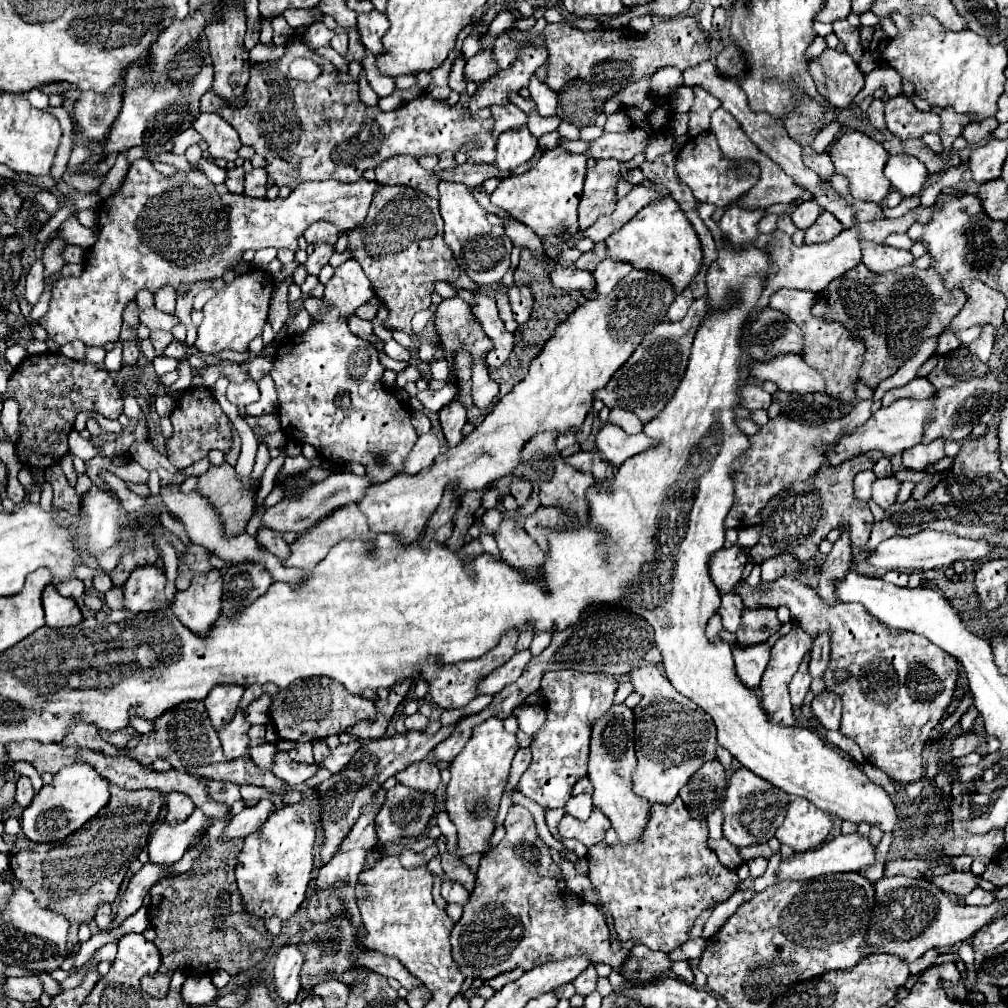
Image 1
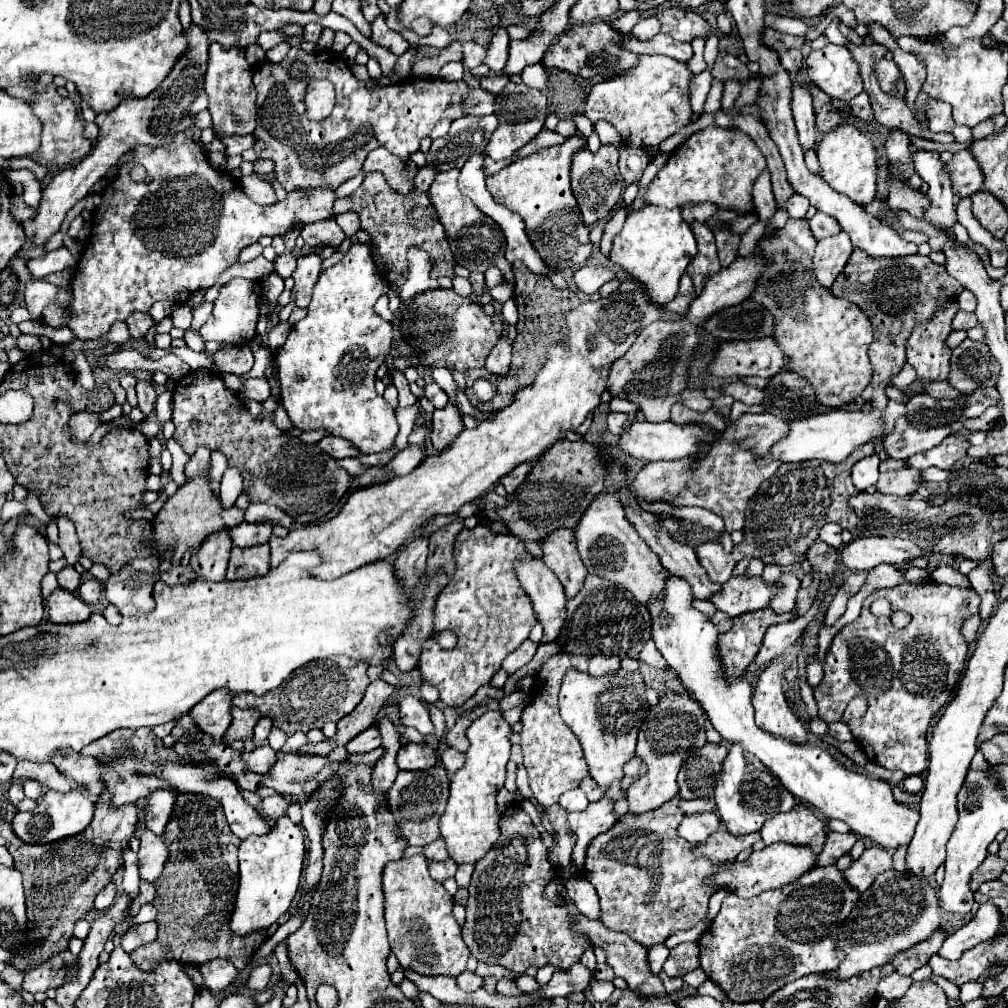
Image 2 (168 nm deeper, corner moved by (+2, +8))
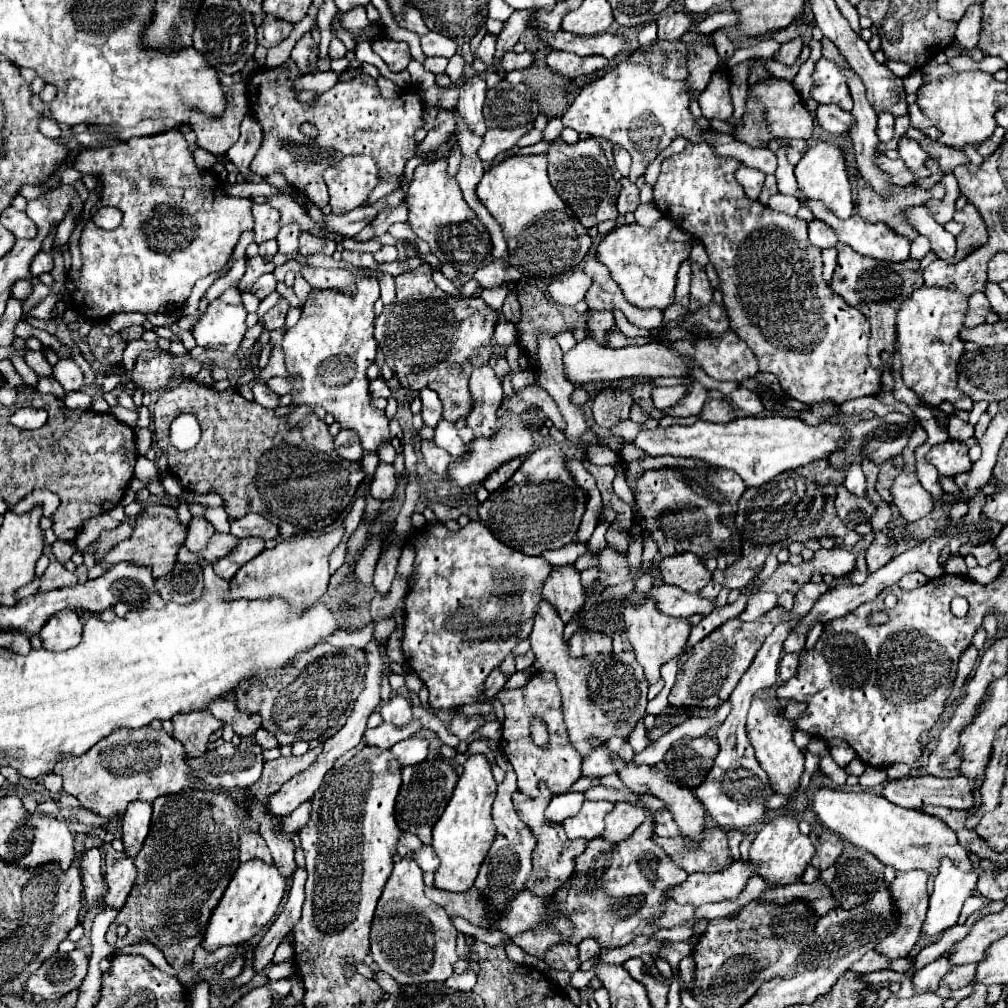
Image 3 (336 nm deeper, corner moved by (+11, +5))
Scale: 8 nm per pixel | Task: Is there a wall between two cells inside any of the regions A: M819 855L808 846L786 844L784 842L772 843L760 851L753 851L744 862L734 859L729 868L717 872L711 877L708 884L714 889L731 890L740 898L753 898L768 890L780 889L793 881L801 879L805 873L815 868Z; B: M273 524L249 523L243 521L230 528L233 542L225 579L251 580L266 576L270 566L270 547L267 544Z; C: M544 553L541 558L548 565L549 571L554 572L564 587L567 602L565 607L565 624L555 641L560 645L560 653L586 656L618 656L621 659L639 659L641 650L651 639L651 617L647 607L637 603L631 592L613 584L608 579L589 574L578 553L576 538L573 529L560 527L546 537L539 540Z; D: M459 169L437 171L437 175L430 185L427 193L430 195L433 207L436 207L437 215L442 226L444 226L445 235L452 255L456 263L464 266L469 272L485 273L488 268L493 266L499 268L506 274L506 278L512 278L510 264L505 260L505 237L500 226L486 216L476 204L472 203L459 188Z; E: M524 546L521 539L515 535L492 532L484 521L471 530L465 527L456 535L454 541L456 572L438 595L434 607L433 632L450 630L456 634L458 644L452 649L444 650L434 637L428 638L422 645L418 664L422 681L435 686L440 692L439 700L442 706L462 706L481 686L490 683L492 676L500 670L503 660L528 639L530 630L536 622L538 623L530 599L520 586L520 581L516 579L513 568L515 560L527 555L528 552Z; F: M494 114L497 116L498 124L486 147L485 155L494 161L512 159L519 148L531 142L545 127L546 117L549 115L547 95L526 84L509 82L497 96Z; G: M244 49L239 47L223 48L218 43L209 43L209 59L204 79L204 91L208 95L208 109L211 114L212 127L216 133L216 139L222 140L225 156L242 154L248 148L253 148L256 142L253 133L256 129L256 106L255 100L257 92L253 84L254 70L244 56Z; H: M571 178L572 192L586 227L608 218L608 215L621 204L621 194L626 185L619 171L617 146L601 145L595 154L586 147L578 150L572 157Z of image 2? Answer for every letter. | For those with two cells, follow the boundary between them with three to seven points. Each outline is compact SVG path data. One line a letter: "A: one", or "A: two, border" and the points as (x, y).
A: one
B: two, border (266, 543), (258, 543), (248, 547), (233, 545)
C: two, border (589, 574), (584, 578), (581, 588), (572, 597), (567, 598)
D: one
E: one
F: one
G: two, border (215, 132), (219, 134), (252, 135)
H: one

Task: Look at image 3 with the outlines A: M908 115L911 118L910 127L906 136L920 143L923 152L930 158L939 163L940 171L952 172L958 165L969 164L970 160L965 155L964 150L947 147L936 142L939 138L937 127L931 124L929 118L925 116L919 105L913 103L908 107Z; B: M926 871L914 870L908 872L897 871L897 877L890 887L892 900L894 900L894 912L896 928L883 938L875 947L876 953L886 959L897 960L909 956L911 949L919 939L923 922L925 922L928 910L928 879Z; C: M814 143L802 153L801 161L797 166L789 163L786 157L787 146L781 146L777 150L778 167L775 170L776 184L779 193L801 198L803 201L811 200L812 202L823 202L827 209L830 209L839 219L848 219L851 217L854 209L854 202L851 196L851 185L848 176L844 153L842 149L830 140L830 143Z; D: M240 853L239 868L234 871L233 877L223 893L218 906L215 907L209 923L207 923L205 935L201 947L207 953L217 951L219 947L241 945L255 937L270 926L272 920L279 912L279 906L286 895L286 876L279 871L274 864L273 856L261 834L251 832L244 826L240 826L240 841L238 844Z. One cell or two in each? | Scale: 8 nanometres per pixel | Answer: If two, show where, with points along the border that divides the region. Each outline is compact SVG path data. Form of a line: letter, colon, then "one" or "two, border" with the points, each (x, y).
A: two, border (911, 126), (914, 126), (935, 141)
B: one
C: two, border (794, 167), (793, 174), (801, 197)
D: two, border (240, 863), (252, 858), (261, 858), (265, 862), (273, 864)

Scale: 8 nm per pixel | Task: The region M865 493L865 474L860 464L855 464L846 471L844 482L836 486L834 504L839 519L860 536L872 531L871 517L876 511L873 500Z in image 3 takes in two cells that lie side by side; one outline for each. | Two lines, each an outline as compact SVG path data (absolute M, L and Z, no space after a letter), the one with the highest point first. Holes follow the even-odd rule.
M855 464L846 471L842 485L845 486L846 491L853 495L858 497L865 496L866 478L860 464Z
M836 486L835 508L839 519L858 535L867 535L872 531L871 517L876 508L873 500L867 496L858 497L845 490L845 486Z

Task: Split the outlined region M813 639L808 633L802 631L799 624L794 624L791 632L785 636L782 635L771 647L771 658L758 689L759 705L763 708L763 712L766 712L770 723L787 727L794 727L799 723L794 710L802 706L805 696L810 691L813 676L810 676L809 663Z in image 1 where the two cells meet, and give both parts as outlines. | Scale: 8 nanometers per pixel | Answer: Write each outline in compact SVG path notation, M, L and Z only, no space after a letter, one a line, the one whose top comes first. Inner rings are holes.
M794 624L791 632L785 636L782 635L771 647L771 658L762 675L762 681L758 689L760 694L759 705L763 708L763 712L766 712L770 723L787 727L794 727L799 723L791 704L789 683L793 674L798 671L799 664L802 663L804 655L811 651L813 639L808 633L802 631L802 627L799 624Z
M811 651L804 655L802 663L799 664L798 671L790 679L789 696L791 696L791 704L794 710L802 706L805 696L810 691L810 682L813 679L809 672L810 659Z

